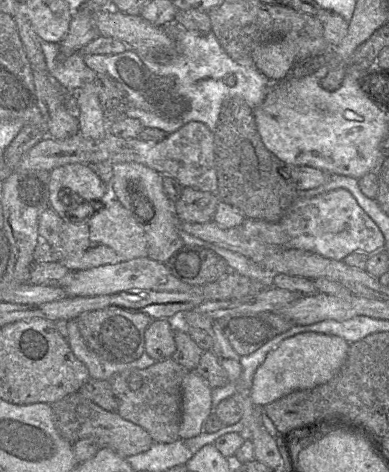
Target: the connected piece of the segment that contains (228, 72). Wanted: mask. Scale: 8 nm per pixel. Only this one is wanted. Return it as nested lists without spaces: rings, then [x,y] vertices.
[[[174,21],[165,26],[165,30],[174,39],[177,54],[166,64],[156,63],[139,56],[148,69],[159,77],[172,76],[175,79],[176,91],[190,102],[190,110],[177,119],[165,119],[144,110],[129,107],[125,117],[138,119],[144,128],[160,129],[167,134],[174,133],[190,121],[205,124],[214,132],[219,121],[220,111],[225,113],[231,99],[242,99],[252,110],[264,100],[271,81],[255,66],[244,66],[234,61],[222,48],[215,34],[211,31],[201,34],[188,31],[178,26]]]

